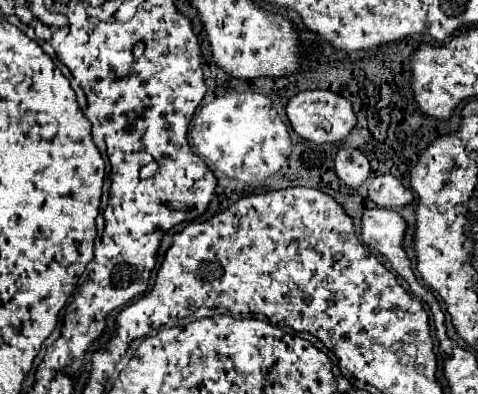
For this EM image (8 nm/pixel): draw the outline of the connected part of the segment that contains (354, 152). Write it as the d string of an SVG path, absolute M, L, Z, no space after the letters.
M340 149L334 161L334 169L342 183L352 189L358 189L370 175L370 163L358 149Z

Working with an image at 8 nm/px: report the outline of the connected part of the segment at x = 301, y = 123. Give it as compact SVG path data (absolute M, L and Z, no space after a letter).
M304 91L294 95L286 105L286 115L290 119L292 129L306 141L316 145L324 143L338 143L344 141L356 125L356 115L348 99L332 91Z

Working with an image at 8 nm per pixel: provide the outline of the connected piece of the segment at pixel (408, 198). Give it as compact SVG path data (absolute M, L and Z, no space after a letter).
M378 175L372 179L368 187L368 199L376 207L386 207L386 209L398 209L398 207L408 207L414 201L414 195L410 189L406 189L396 177L392 175Z

